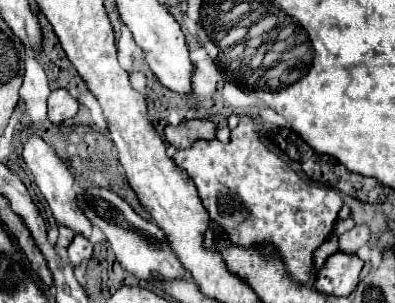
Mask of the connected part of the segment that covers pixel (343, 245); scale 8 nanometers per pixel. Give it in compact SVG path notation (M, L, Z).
M357 224L353 226L349 232L341 234L339 236L339 250L347 252L347 254L353 254L357 252L363 244L369 244L371 240L371 230L367 224Z

